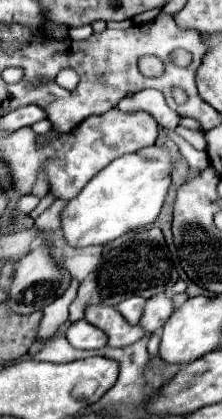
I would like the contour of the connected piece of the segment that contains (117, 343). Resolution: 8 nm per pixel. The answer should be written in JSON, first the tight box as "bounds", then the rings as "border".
{"bounds":[85,305,145,347],"border":[[[89,305],[85,309],[85,321],[107,333],[109,347],[127,347],[145,335],[141,325],[127,323],[115,307],[107,305]]]}

